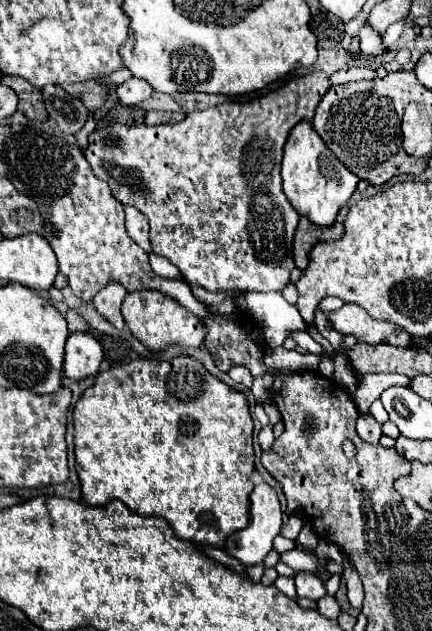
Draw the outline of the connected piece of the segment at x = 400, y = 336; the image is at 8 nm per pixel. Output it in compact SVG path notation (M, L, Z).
M345 304L343 308L331 312L329 322L343 336L353 334L359 342L365 344L391 344L401 348L415 348L411 336L403 328L371 318L357 304Z

